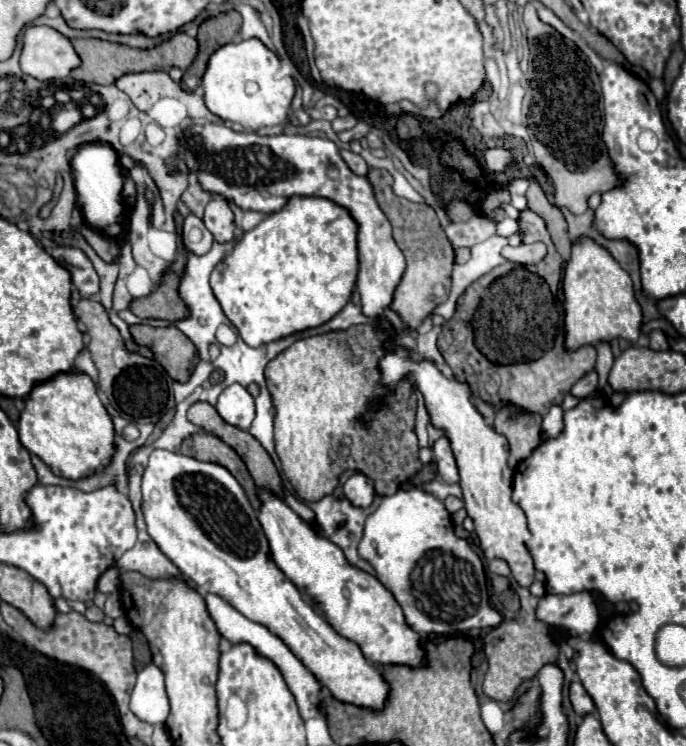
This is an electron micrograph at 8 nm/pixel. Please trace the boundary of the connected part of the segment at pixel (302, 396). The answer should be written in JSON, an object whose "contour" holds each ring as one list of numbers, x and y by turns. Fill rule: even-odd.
{"contour":[[372,323,352,325,346,331,324,333,318,337,296,341,292,347,282,351,276,359,268,363,266,383,268,383,268,391,272,395,274,409,276,409,276,419,274,419,276,453,280,457,284,475,290,479,290,483,294,485,302,501,318,501,326,495,332,495,334,489,338,487,340,475,348,469,360,471,366,477,370,477,380,497,396,493,396,487,400,487,404,481,412,479,420,471,422,467,418,459,420,447,418,447,418,439,414,433,418,399,412,389,412,383,408,379,402,379,396,385,396,401,392,405,390,417,366,411,368,399,380,391,380,367,378,365,384,353,388,351,386,341,388,341,388,333,380,331],[360,417,366,423,360,423,358,421]]}

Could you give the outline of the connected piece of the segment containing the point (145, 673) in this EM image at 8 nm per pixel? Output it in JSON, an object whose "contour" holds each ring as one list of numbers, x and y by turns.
{"contour":[[150,663,138,673,136,687,130,697,130,709,142,719,152,725,166,723,170,715,166,685,164,685,164,673]]}

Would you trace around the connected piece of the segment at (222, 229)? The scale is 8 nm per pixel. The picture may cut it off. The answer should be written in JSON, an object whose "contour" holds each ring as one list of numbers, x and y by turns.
{"contour":[[216,197,206,205,204,211,204,225,208,227,208,231,214,235,214,239,218,243,230,243,236,231,236,223,234,223,234,213,228,207,226,199]]}

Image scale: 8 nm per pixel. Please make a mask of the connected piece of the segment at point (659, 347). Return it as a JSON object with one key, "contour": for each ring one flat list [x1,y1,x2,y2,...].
{"contour":[[652,331,650,333,650,349,652,351,664,351,664,349,670,349,668,345,668,339,662,331]]}

